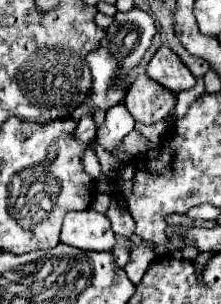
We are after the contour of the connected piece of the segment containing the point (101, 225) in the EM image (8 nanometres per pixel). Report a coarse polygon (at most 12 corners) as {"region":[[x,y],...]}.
{"region":[[66,213],[60,243],[82,251],[112,251],[106,215]]}

